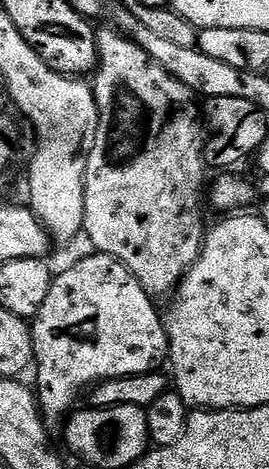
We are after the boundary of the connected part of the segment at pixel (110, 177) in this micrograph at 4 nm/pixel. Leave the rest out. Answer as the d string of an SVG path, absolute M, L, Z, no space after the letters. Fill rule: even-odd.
M115 26L96 31L98 66L94 90L98 105L98 129L94 149L86 165L84 196L86 217L83 234L95 250L125 263L134 277L153 297L171 296L181 279L198 261L204 248L204 203L206 207L206 160L202 150L202 121L197 96L178 81L133 39Z

